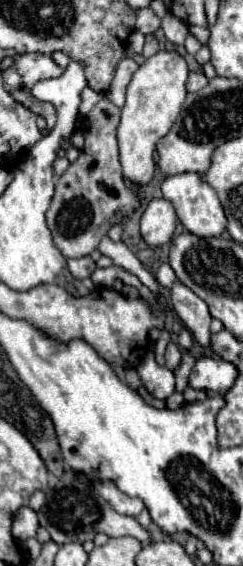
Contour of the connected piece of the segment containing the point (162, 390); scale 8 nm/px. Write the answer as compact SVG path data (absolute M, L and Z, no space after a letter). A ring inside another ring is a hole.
M149 350L137 366L143 386L159 400L167 400L175 392L175 376L171 370L157 366L153 352Z

